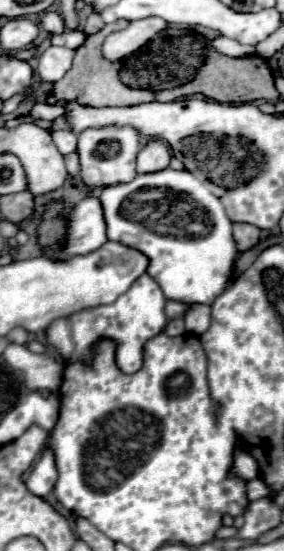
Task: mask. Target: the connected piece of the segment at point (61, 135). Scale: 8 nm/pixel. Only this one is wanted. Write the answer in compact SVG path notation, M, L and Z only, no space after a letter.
M54 130L52 132L52 138L58 146L58 150L62 154L70 154L70 152L76 152L76 146L78 146L78 136L72 132L72 130Z

